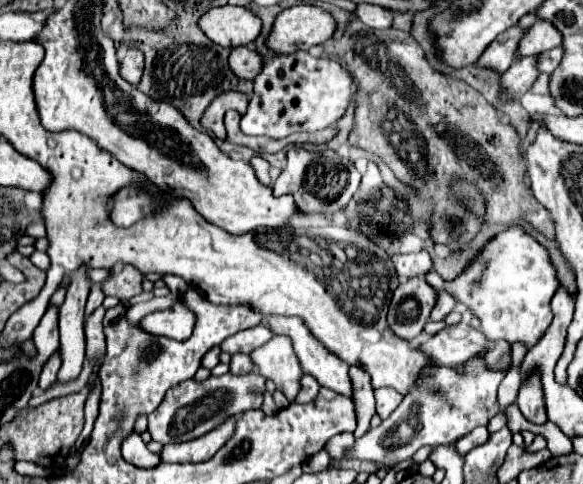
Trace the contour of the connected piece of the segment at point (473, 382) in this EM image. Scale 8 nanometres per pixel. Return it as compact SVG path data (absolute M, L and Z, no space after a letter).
M471 358L471 362L465 362L461 368L423 366L423 374L405 394L397 410L377 428L371 428L365 436L357 438L355 444L345 450L345 458L373 460L393 466L409 460L425 444L451 444L473 428L487 426L499 412L497 386L505 374L505 370L487 370L483 358Z

